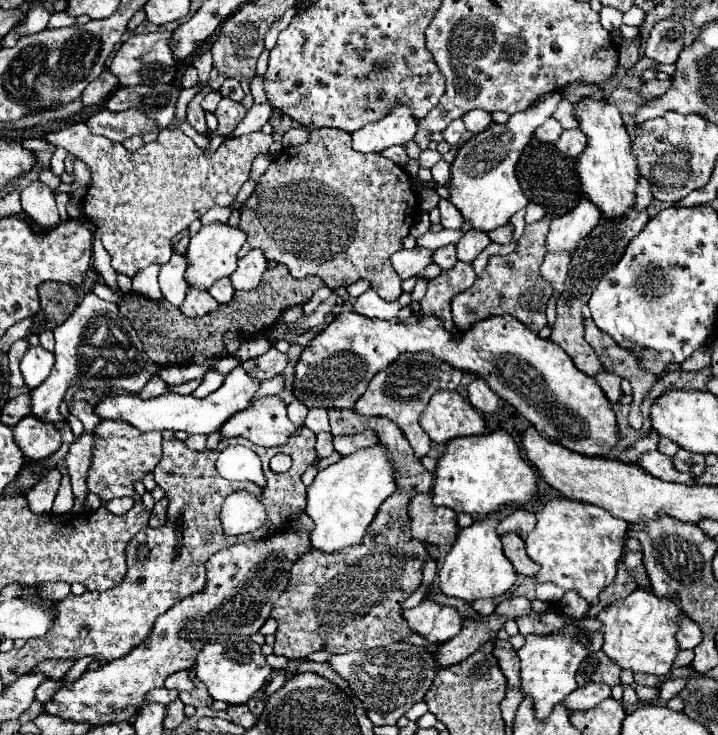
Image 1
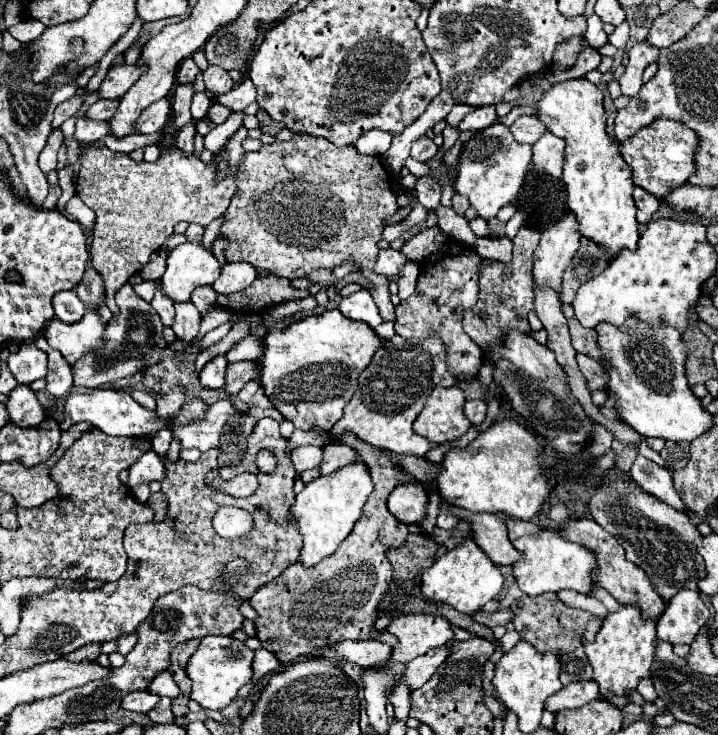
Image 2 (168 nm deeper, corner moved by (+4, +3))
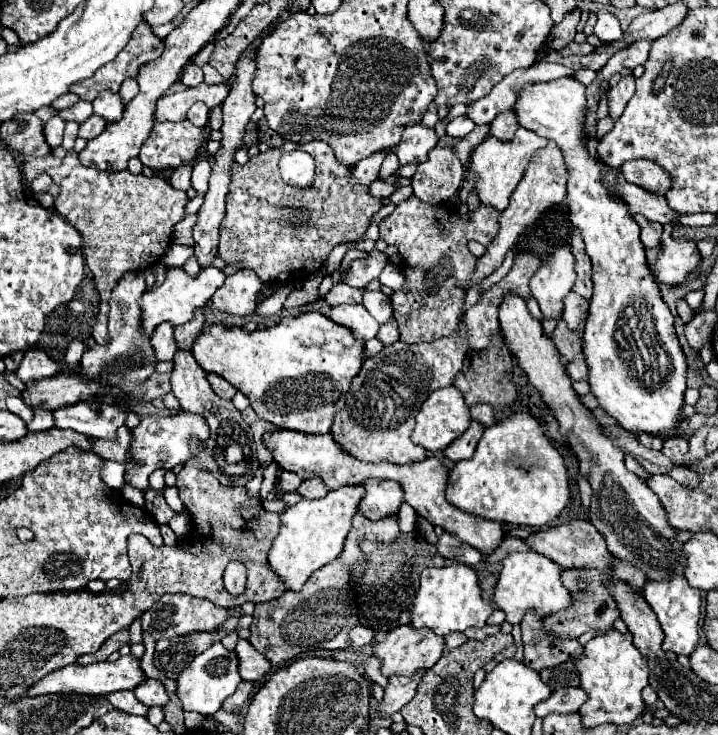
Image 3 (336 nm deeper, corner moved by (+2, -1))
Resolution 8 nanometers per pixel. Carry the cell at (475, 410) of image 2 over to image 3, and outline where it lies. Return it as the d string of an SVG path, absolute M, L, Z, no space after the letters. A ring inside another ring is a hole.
M472 419L472 421L470 421L470 427L468 427L456 441L452 441L452 443L448 445L448 449L444 451L444 455L446 455L448 459L452 459L452 461L470 459L470 457L474 455L474 449L476 449L476 445L478 445L482 433L484 433L482 423L476 423L476 421Z

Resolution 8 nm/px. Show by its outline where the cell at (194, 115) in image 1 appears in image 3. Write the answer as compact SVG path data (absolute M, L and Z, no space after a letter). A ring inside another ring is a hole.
M182 163L180 167L174 169L170 181L172 181L174 187L186 191L186 189L190 189L190 177L192 177L192 165L190 163Z

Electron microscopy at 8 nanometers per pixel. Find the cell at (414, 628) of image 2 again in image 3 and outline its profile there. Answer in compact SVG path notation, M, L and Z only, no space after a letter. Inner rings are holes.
M402 625L390 629L376 645L374 655L382 659L382 673L392 675L412 675L418 669L430 669L442 655L446 643L440 635L432 635L426 629L412 629Z

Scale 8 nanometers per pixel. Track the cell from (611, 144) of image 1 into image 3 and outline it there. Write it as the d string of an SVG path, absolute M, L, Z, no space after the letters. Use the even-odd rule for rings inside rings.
M564 77L556 81L526 85L518 93L518 101L514 105L514 111L518 115L518 123L540 137L556 141L560 147L566 169L568 169L568 207L570 207L570 221L580 229L586 253L592 259L592 281L594 281L594 293L590 303L590 313L586 319L586 363L588 363L588 383L592 387L594 397L598 399L600 407L618 421L620 427L640 435L640 433L652 433L652 435L666 435L676 437L680 435L680 427L686 421L682 417L684 407L684 389L686 389L686 375L688 375L688 363L686 355L678 343L676 331L674 331L674 317L668 309L668 305L660 297L660 289L654 283L654 277L648 269L644 245L640 243L640 227L634 221L632 215L628 215L628 207L624 207L622 199L616 199L616 195L608 195L608 189L604 187L604 163L598 157L592 157L588 151L588 133L586 133L586 117L588 117L588 99L586 99L586 87L576 81L574 77Z

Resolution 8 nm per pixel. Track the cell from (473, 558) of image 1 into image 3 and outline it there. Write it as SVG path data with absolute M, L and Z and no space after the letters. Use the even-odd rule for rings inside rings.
M452 563L440 569L424 569L420 573L420 587L412 607L410 625L416 629L430 627L436 635L448 635L450 631L484 627L492 611L494 607L482 599L478 571L468 563Z

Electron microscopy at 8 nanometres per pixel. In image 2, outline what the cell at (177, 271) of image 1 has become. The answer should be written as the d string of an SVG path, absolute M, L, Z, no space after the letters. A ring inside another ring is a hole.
M158 287L158 291L156 291L154 299L150 301L150 305L160 315L162 325L172 327L172 323L174 323L174 303L170 303L170 299L166 299L166 295L162 295L162 287Z

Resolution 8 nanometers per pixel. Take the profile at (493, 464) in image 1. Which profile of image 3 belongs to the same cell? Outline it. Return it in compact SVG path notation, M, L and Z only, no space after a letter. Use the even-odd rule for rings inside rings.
M516 413L488 427L472 459L458 461L448 473L446 499L464 513L498 523L546 527L566 507L570 497L562 455L552 447L540 423L530 413Z

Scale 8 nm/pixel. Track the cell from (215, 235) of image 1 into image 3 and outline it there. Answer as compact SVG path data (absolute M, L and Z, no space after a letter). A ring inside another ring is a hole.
M172 267L166 271L166 279L164 283L154 289L154 291L146 291L140 299L140 307L142 307L142 327L146 333L152 333L156 325L160 325L162 321L170 321L172 325L182 325L186 323L188 319L194 317L194 309L198 307L204 307L210 297L214 295L214 291L224 283L224 273L216 267L204 267L200 269L200 273L194 277L194 275L188 275L184 271L184 267Z

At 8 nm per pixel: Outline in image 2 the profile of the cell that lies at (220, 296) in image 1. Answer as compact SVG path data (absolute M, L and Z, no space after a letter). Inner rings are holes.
M198 287L198 289L192 293L190 301L196 305L196 309L200 311L200 315L204 315L210 307L216 305L216 295L214 295L212 287Z

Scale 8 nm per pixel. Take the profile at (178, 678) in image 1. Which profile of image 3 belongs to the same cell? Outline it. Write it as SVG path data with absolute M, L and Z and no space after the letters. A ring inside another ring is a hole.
M144 679L136 689L134 695L148 707L152 705L160 705L164 707L168 703L168 693L164 689L164 685L158 679Z

